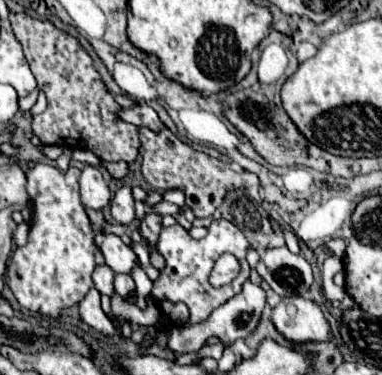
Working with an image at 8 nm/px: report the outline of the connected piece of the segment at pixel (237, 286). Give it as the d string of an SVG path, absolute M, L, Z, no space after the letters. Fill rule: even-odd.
M214 220L208 227L208 235L205 241L197 241L193 239L179 223L161 229L159 239L155 243L157 253L161 253L165 257L165 267L159 271L159 277L153 281L153 289L151 289L151 297L155 301L171 301L171 303L185 303L189 307L189 323L203 323L207 321L207 317L213 313L213 309L217 309L219 305L223 305L225 301L229 301L231 297L235 297L237 293L241 293L243 283L249 279L249 263L245 261L245 253L247 253L249 241L245 239L245 235L227 220ZM223 253L231 253L237 257L241 271L239 275L233 279L233 283L225 285L225 287L211 287L207 281L207 275L213 269L213 263L223 255Z

